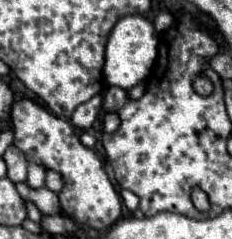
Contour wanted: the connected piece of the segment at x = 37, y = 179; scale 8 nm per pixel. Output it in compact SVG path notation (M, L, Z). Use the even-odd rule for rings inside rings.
M30 163L30 165L28 165L28 181L26 181L26 185L32 187L32 189L44 187L44 175L46 175L46 171L44 171L42 167Z

